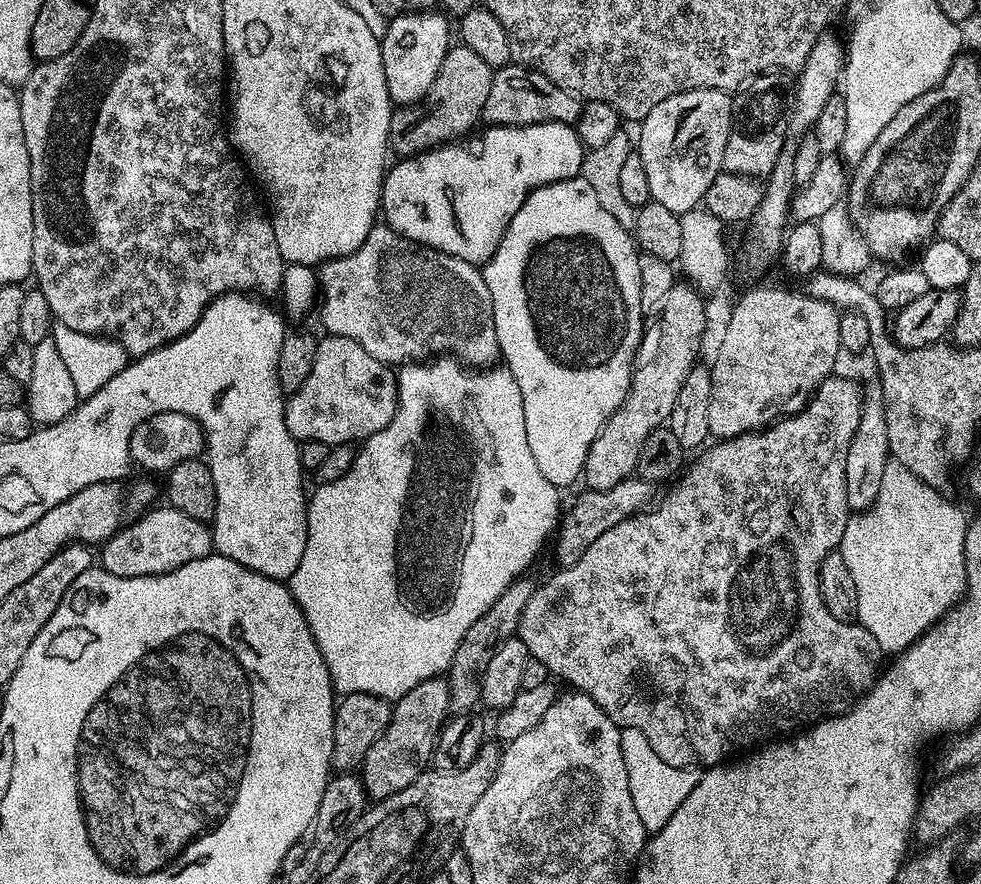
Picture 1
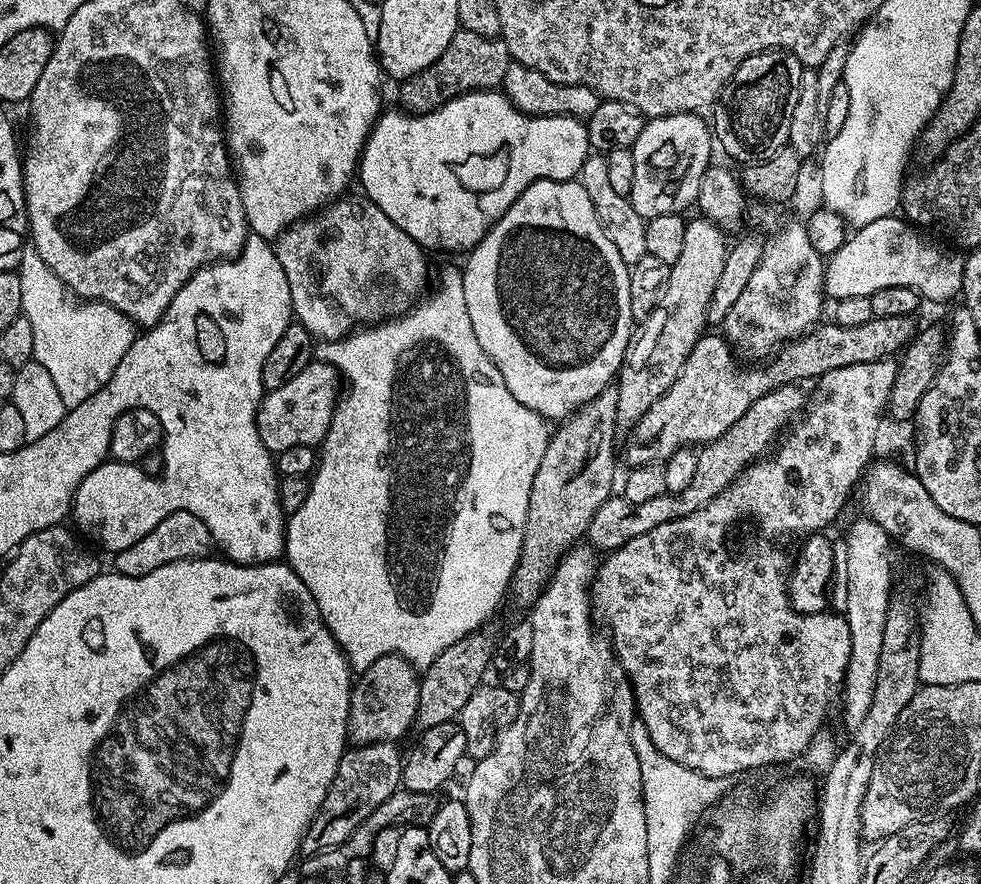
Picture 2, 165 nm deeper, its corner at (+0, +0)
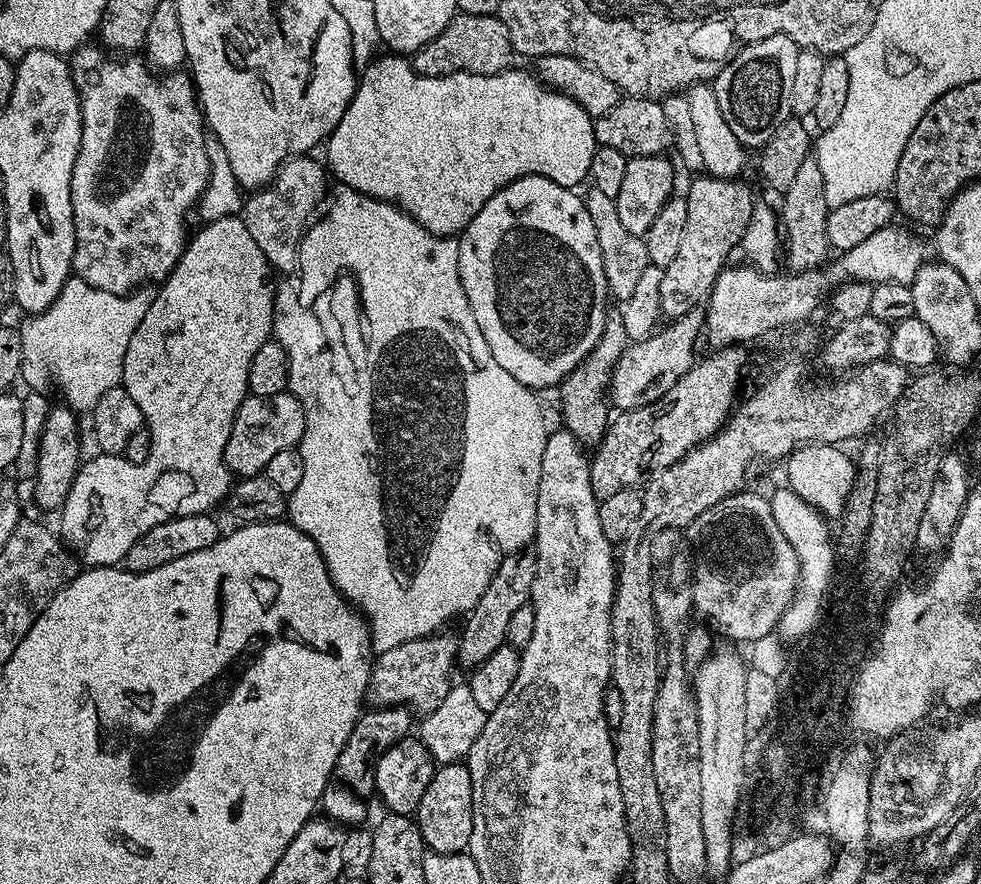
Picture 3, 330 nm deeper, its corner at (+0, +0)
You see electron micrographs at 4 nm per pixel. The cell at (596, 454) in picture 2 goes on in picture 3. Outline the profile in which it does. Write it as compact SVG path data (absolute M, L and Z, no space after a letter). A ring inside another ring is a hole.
M620 314L609 315L606 326L602 330L602 336L598 338L594 350L590 350L590 354L586 354L586 358L582 358L582 362L578 362L578 366L574 366L574 370L570 370L570 374L559 385L560 408L564 411L563 427L570 434L574 434L581 445L595 445L603 438L604 431L608 429L610 423L610 415L608 416L610 404L606 399L608 385L612 382L614 366L618 366L618 358L622 358L629 343L622 316Z

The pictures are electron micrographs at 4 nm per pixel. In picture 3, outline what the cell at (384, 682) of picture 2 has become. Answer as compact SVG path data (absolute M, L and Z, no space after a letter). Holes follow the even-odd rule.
M444 630L435 636L414 638L414 642L402 642L402 646L394 646L394 650L379 653L372 661L367 703L378 708L405 707L420 718L438 710L454 683L452 667L455 669L458 664L457 643L457 637Z

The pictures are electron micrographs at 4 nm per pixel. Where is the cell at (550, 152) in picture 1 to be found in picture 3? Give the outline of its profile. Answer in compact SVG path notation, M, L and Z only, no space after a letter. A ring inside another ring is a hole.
M384 55L373 60L367 68L359 73L354 98L350 102L346 114L342 114L342 122L338 122L338 126L328 135L326 141L326 149L328 148L327 171L335 179L337 176L343 187L353 188L356 192L373 196L375 200L384 200L387 204L395 204L407 216L417 220L430 234L456 238L472 221L474 214L478 214L478 210L482 210L482 206L486 206L486 202L490 202L490 198L494 198L494 194L498 190L502 190L510 182L520 179L521 176L545 176L558 182L558 186L571 189L580 186L576 184L585 183L588 180L590 158L594 158L594 150L598 146L593 117L588 116L586 110L582 110L582 106L574 103L570 97L564 96L560 92L554 92L545 84L540 83L531 71L515 72L515 70L509 70L493 76L459 72L453 76L426 78L413 70L411 63L403 55Z

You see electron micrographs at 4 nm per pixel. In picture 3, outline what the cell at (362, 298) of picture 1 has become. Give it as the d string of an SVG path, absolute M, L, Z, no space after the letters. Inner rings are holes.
M305 154L285 160L271 184L253 191L243 201L242 219L246 222L246 230L250 230L254 242L258 242L262 254L266 254L269 265L277 273L297 267L302 237L310 224L308 215L323 202L328 192L329 173L321 161L319 164L312 158Z

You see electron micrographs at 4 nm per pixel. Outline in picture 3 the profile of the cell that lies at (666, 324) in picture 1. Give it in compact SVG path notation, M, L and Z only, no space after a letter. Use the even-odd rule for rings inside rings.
M700 174L693 180L696 181L686 191L686 226L678 255L662 274L660 310L668 318L686 315L708 300L715 280L729 263L728 255L744 243L754 207L752 192L743 184L743 179L727 180Z

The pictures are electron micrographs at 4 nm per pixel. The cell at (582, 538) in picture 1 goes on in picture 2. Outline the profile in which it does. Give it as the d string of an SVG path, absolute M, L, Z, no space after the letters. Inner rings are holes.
M799 383L775 388L770 394L758 398L758 402L754 402L754 406L750 406L750 410L746 410L746 414L742 414L742 418L738 418L738 422L734 422L734 426L730 426L722 438L714 438L714 442L703 445L696 452L698 470L694 474L694 482L690 482L686 490L650 498L650 502L641 504L625 500L620 494L613 494L606 502L602 502L588 527L587 543L597 553L613 552L615 548L626 546L630 538L638 538L638 534L646 534L646 530L654 530L654 526L682 518L718 498L718 494L722 494L722 490L733 484L751 464L769 455L785 429L805 411L806 399L800 388L803 387Z

